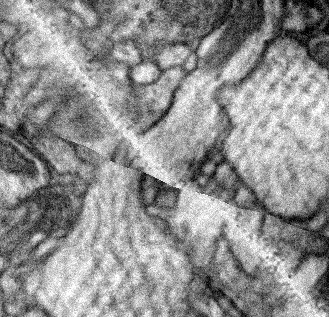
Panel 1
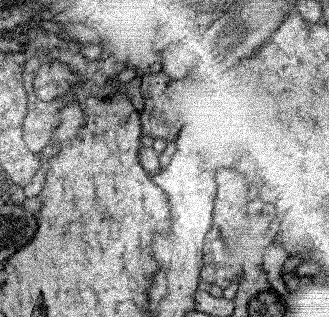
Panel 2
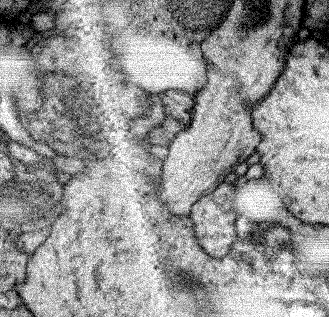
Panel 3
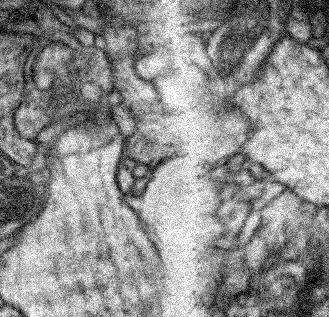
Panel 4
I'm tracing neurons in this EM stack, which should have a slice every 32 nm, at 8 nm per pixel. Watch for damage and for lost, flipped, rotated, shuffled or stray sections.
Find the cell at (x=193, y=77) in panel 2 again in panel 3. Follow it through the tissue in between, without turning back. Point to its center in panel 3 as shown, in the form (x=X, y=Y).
(x=177, y=103)

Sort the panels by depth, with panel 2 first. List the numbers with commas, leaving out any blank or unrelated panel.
2, 4, 1, 3

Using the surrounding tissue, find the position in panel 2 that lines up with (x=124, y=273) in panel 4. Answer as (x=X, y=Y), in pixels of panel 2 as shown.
(x=131, y=252)

